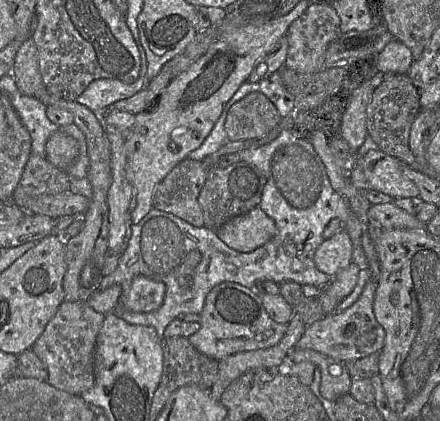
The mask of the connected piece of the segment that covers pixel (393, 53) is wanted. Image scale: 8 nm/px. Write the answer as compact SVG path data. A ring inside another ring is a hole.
M393 39L374 58L374 72L407 74L413 61L411 50L401 41Z

